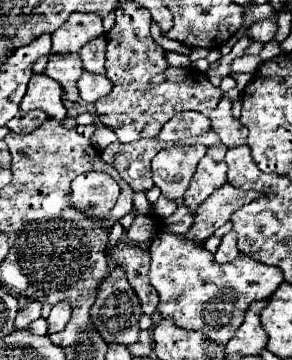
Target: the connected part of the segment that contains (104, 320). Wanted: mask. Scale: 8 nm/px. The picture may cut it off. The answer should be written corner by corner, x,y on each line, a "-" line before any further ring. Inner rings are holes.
115,266
109,276
101,282
101,288
97,292
97,304
93,304
93,324
97,324
97,330
101,336
105,336
107,342
119,342
119,344
133,344
139,336
139,318
141,318
141,304
127,282
125,270
121,266

